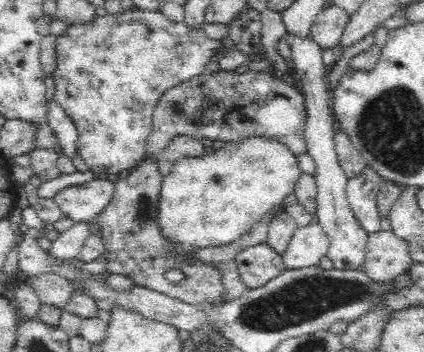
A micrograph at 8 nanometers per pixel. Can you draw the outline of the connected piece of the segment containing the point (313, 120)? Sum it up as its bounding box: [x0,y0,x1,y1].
[285,32,368,270]

